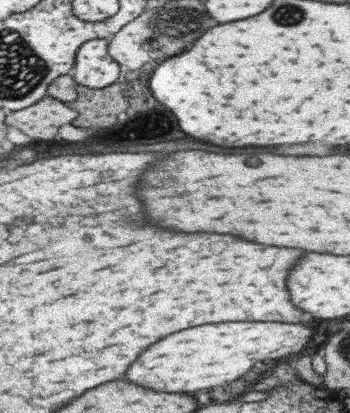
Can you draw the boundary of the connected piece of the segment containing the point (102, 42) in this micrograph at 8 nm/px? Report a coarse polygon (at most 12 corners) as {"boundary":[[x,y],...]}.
{"boundary":[[107,39],[79,46],[69,70],[75,85],[98,89],[117,80]]}

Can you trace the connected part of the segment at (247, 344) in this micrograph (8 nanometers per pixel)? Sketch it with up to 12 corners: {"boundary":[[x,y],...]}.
{"boundary":[[283,322],[193,326],[127,368],[163,392],[223,386],[257,360],[297,355],[313,330]]}

